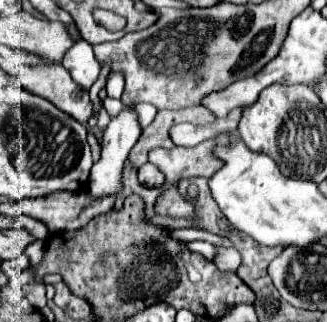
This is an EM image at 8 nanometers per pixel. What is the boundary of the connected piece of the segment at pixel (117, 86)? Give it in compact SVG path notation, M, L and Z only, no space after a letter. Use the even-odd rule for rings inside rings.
M114 72L108 78L106 90L108 90L108 96L110 98L120 98L122 96L122 90L124 90L124 76L122 76L122 72Z

